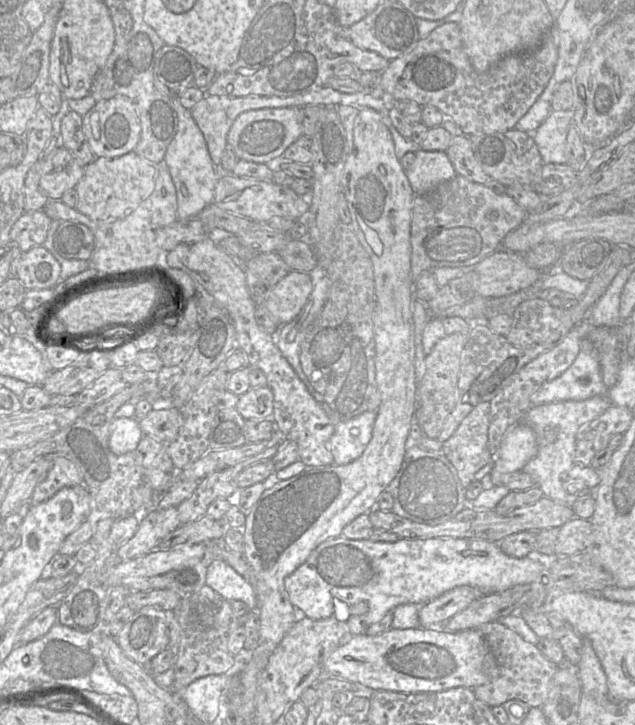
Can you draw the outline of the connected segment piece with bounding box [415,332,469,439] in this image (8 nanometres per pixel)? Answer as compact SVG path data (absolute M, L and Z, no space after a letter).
M469 332L446 335L425 356L425 374L418 381L416 389L415 421L428 438L438 437L446 418L456 405L460 357L468 340Z

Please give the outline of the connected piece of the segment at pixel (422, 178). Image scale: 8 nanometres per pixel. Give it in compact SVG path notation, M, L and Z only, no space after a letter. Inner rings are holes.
M419 149L406 176L416 195L426 193L441 182L455 177L456 172L445 151Z

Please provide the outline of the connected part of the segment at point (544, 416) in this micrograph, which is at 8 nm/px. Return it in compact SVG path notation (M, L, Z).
M593 396L582 401L562 401L533 406L521 421L529 425L536 434L538 451L522 469L540 488L544 497L571 508L570 495L564 490L564 477L574 465L574 452L578 432L589 422L613 406L604 396Z

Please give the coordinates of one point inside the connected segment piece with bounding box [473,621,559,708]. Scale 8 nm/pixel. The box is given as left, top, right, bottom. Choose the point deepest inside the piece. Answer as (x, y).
(524, 673)

